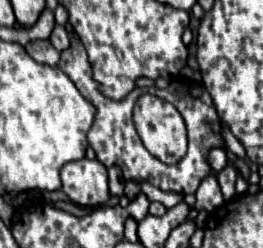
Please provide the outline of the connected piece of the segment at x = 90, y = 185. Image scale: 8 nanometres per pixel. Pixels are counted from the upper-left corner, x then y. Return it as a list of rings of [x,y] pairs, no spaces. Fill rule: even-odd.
[[[81,158],[67,162],[61,168],[61,182],[63,192],[79,206],[93,208],[105,204],[111,198],[107,186],[107,168],[99,160]]]

